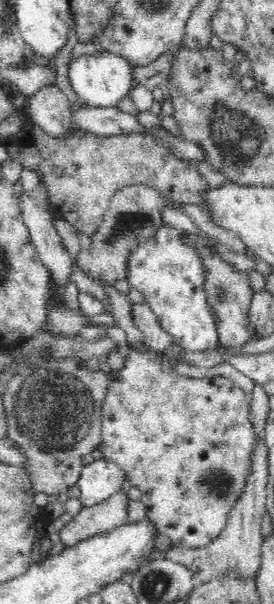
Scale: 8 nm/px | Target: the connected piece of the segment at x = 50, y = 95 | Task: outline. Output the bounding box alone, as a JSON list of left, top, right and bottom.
[25,86,74,138]

